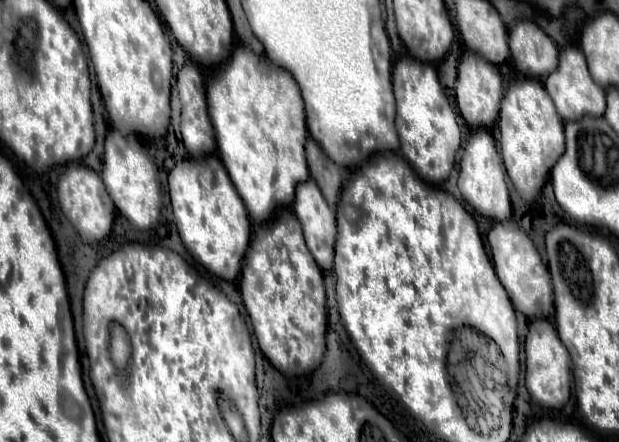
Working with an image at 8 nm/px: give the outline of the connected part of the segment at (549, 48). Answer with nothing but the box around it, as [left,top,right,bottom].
[509,21,559,79]

